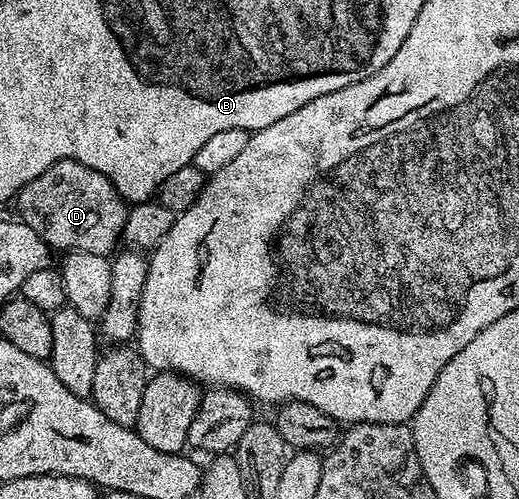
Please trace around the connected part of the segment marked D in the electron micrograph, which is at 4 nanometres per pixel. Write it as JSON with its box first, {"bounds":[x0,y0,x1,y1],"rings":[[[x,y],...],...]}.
{"bounds":[18,159,129,256],"rings":[[[72,159],[57,161],[41,177],[33,177],[29,185],[19,190],[18,203],[18,218],[41,236],[48,248],[56,247],[59,253],[84,251],[105,256],[120,246],[129,210],[110,179]]]}

